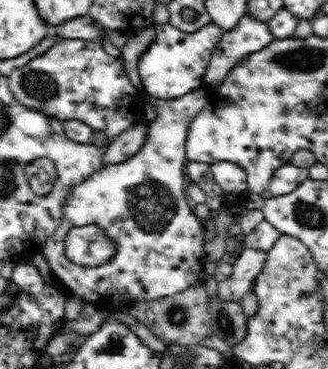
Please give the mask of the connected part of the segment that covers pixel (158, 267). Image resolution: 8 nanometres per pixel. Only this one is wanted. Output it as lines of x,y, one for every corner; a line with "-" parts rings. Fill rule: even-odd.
204,88
190,91
177,99
155,99
145,96
157,108
158,118
147,127
146,142
129,160
119,164
102,164
96,172
69,187
61,205
63,220
56,233
41,243
40,254
49,265
56,286
64,293
77,294
100,308
122,308
127,300
159,300
187,289
191,284
203,285
201,260
205,256
203,226
191,208
185,191
186,136
193,118
201,113
207,102
-
86,225
103,228
117,243
115,258
105,266
77,266
65,254
65,239
73,229

